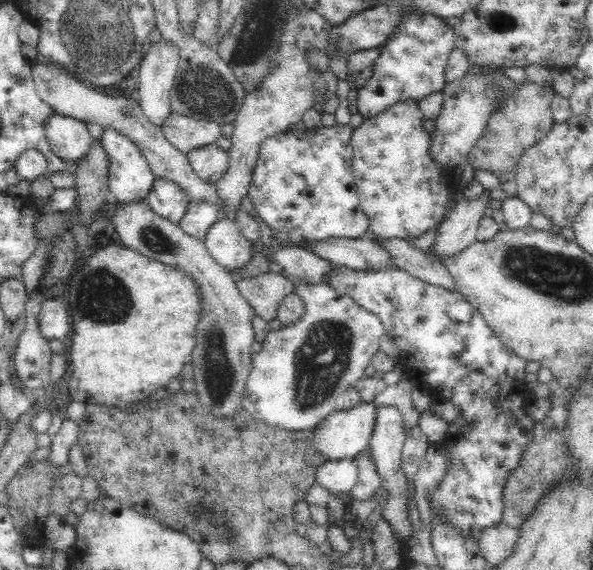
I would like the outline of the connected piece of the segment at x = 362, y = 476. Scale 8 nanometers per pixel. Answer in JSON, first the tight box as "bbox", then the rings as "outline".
{"bbox":[352,447,381,501],"outline":[[[366,447],[355,456],[357,464],[357,481],[352,491],[352,499],[367,501],[376,490],[381,488],[381,480],[372,459],[371,450]]]}

